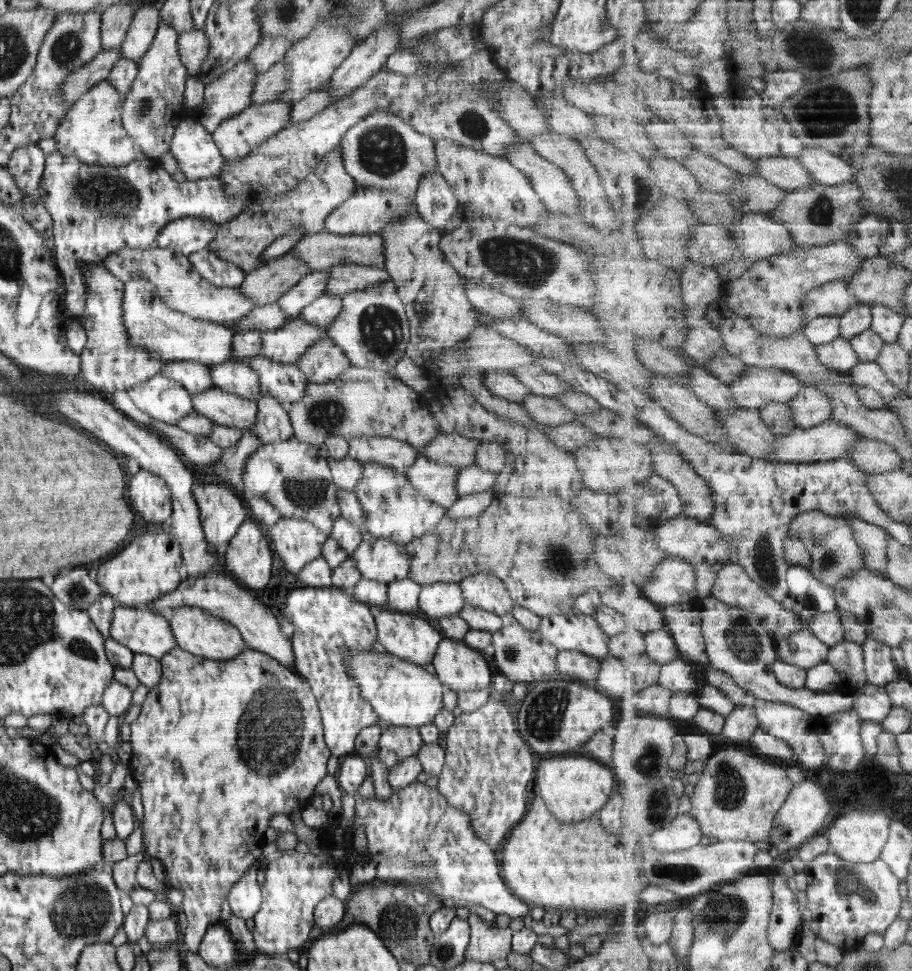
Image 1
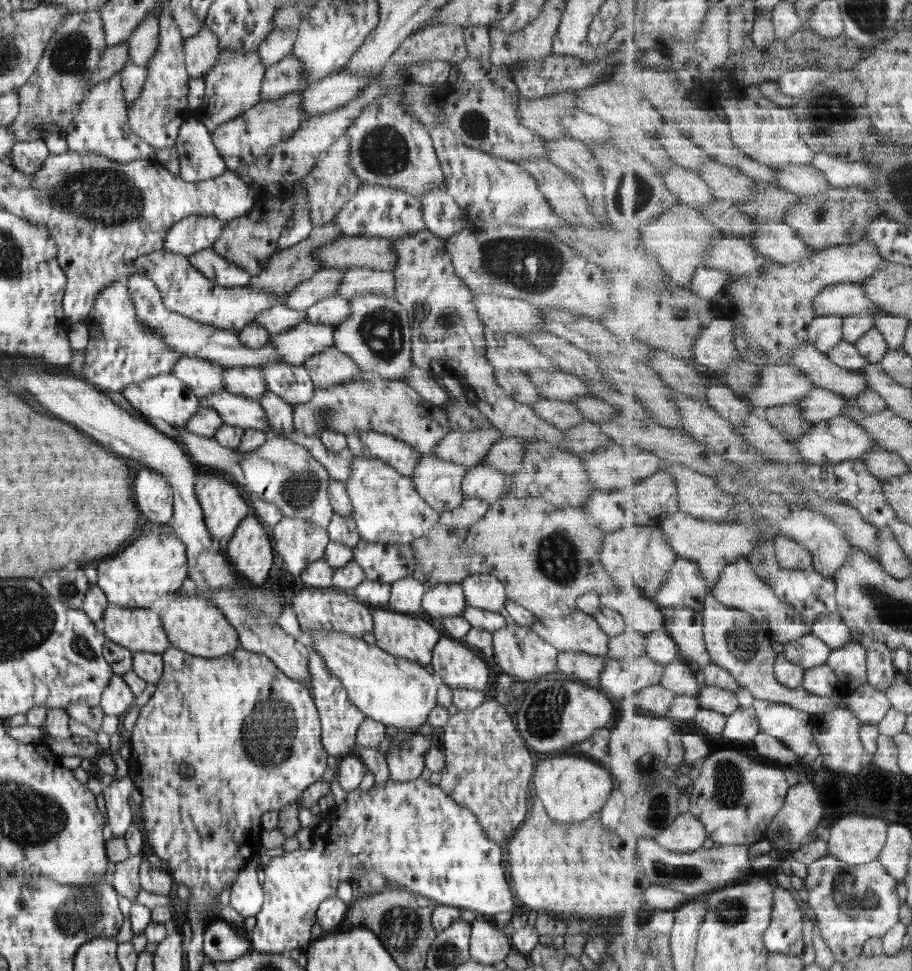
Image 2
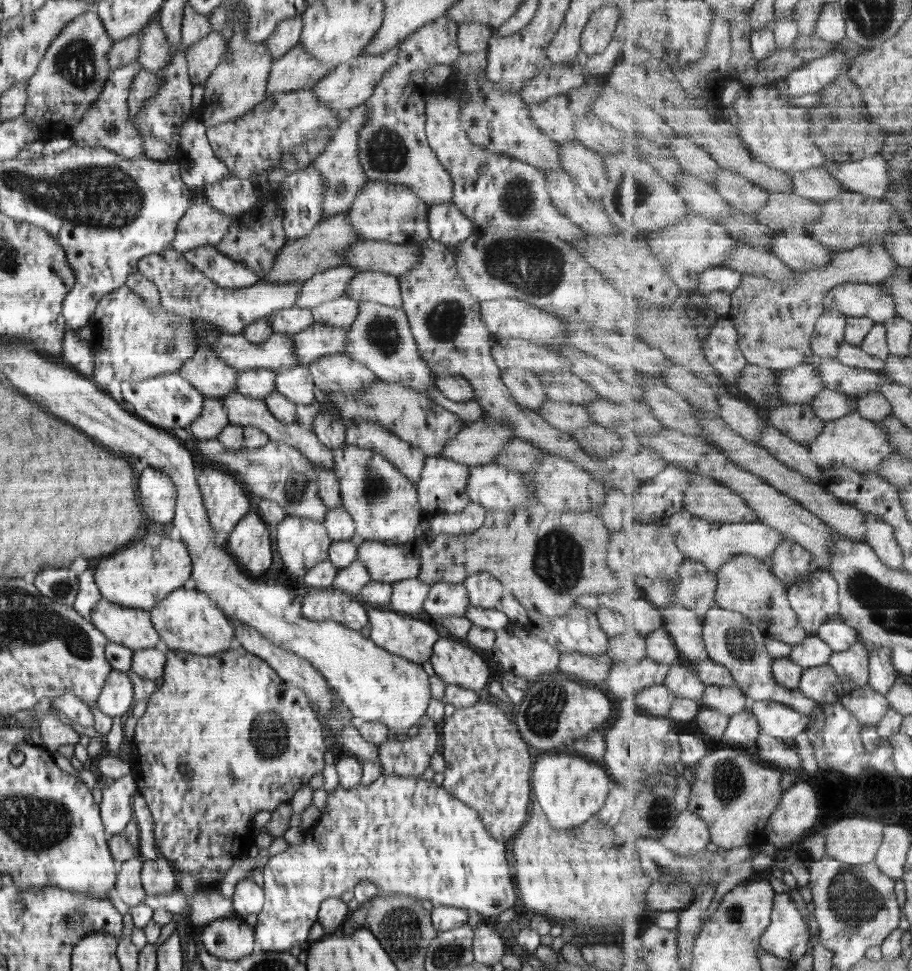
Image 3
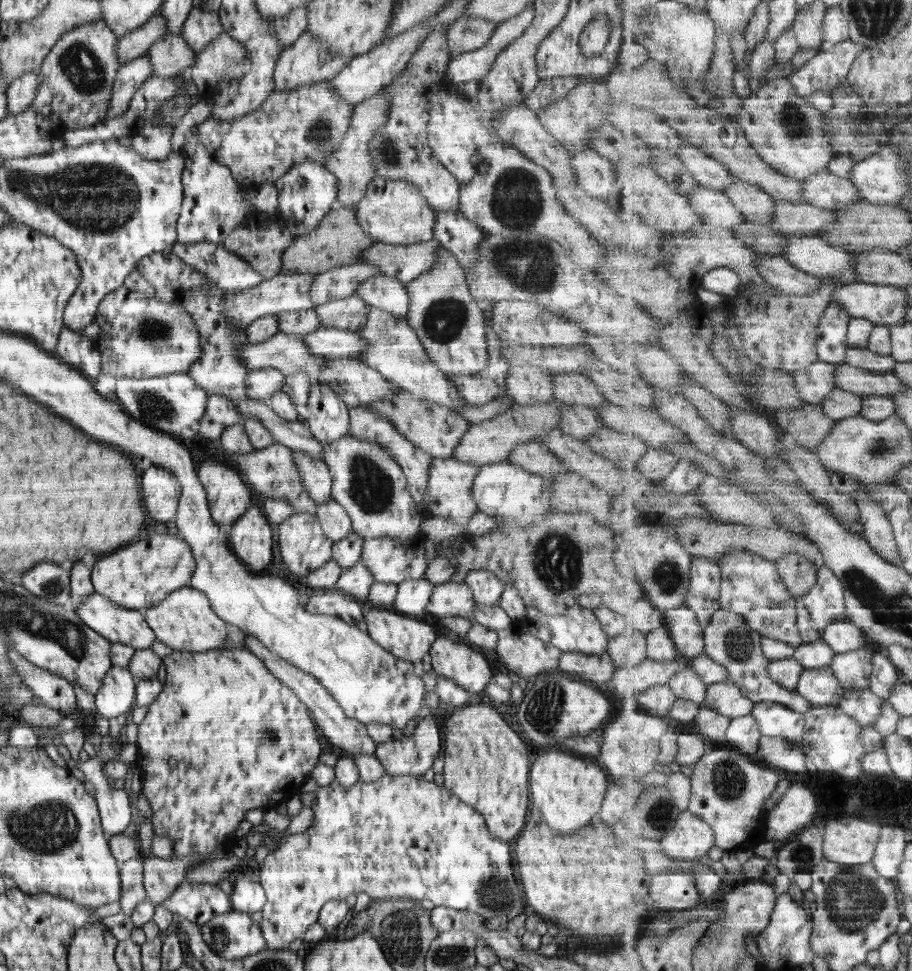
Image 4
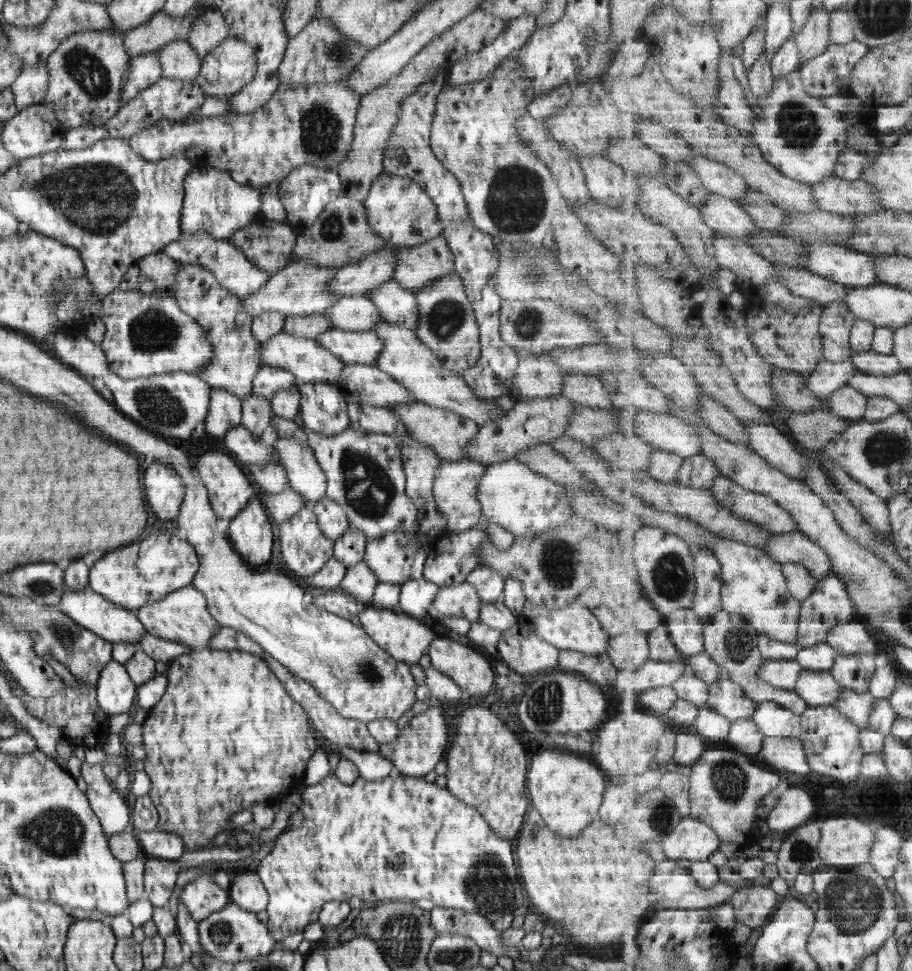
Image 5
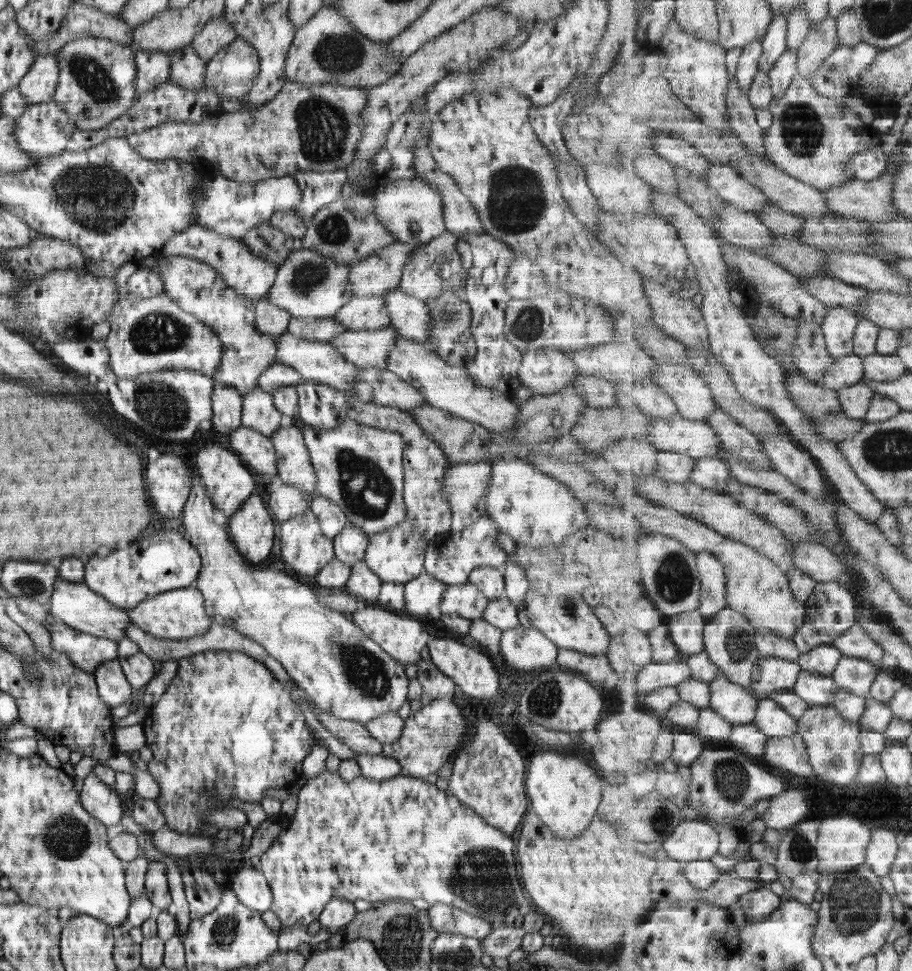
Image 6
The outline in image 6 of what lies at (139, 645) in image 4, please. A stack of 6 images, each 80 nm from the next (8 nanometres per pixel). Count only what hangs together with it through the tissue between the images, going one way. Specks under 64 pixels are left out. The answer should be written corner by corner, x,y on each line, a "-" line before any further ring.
59,577
54,582
54,592
50,596
50,602
47,604
47,607
48,613
54,618
80,632
97,637
120,641
126,637
125,628
128,625
132,625
126,610
116,608
102,596
88,589
85,583
72,584
72,582
66,582

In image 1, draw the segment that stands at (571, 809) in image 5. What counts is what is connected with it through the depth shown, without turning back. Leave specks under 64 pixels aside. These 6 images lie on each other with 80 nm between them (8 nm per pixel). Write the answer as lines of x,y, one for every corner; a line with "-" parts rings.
550,758
535,770
534,786
540,798
544,798
548,810
563,822
577,822
598,812
608,802
612,792
620,789
614,773
608,766
600,766
586,758

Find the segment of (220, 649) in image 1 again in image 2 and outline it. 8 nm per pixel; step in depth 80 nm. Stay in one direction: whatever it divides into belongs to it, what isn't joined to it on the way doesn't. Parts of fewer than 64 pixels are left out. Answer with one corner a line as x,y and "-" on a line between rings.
200,591
190,596
178,596
176,593
172,595
167,611
160,616
161,627
172,647
201,658
222,658
237,649
239,644
237,630
216,605
202,598

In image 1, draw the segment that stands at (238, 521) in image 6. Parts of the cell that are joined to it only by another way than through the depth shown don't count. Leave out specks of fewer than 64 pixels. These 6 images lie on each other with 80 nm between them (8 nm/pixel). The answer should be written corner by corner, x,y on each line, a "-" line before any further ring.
246,521
228,544
226,573
241,586
262,590
272,578
272,551
258,523

